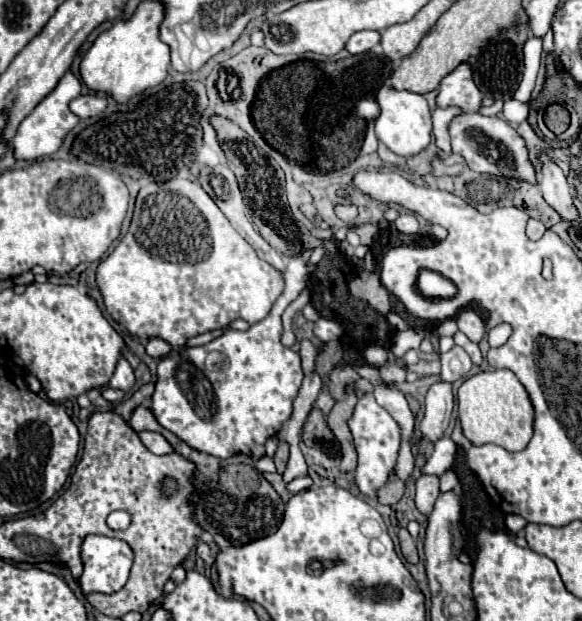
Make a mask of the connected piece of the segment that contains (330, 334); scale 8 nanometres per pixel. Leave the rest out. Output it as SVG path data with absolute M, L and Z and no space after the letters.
M317 319L315 325L313 325L313 333L315 333L315 337L319 337L323 343L327 343L327 341L339 339L343 331L341 331L341 325L335 323L335 321L331 321L331 319Z

